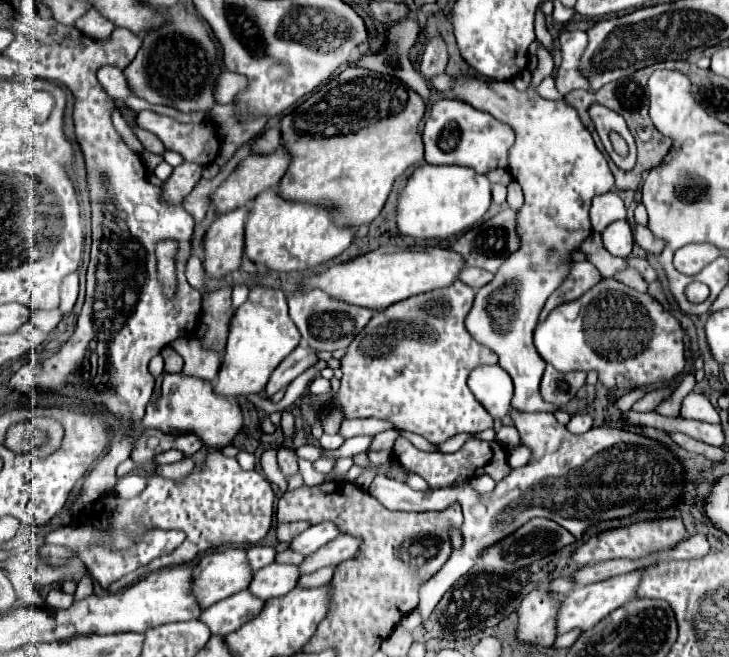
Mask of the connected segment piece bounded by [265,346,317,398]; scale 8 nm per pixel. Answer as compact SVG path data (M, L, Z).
M297 346L287 358L285 362L281 362L281 366L277 366L277 370L271 374L269 382L267 382L267 398L271 398L275 392L279 392L281 388L287 388L291 380L295 380L301 372L305 372L313 362L317 360L315 350L307 348L307 346Z

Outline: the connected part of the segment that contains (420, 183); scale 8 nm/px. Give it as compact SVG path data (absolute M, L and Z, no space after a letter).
M419 164L399 194L397 226L405 236L415 238L449 238L467 230L483 218L491 204L491 182L487 176L467 166L433 166Z

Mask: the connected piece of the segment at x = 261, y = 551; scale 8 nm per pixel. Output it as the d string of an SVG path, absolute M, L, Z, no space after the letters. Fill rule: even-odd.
M249 546L249 550L247 550L247 560L249 560L253 574L257 570L265 568L271 562L271 558L275 558L275 548L271 548L271 546Z

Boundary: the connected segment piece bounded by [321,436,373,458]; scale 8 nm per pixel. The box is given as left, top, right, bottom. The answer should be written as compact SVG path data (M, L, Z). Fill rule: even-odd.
M353 436L353 438L347 438L341 448L331 450L331 452L323 450L323 452L321 452L321 458L339 458L339 456L349 456L349 458L351 458L353 454L367 452L371 440L373 440L371 436Z

